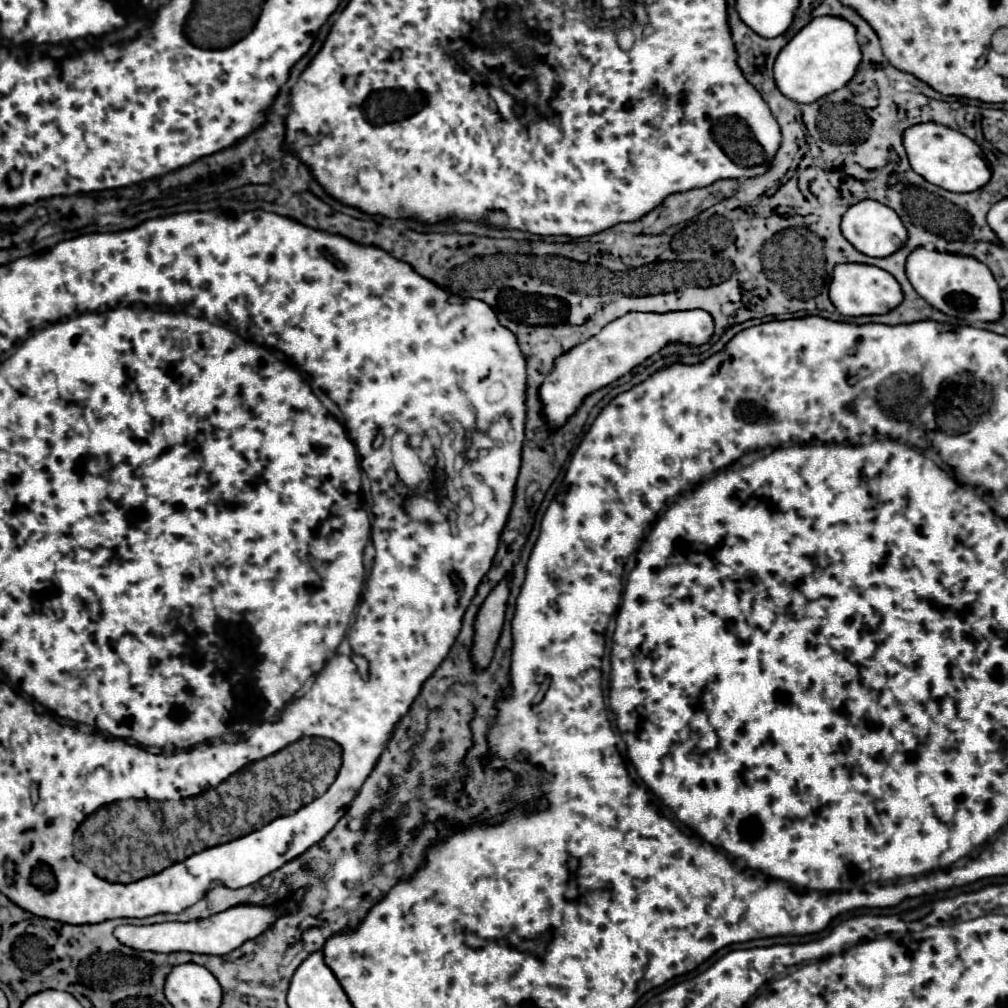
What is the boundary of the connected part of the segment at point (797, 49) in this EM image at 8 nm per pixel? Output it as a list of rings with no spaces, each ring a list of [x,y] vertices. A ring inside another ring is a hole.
[[[839,16],[813,18],[777,56],[773,72],[779,90],[797,102],[815,102],[841,86],[845,86],[861,64],[861,46],[857,40],[857,28]]]

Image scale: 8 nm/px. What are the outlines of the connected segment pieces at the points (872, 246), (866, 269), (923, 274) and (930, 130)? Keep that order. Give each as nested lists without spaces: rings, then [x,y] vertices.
[[[861,200],[853,204],[841,220],[841,232],[843,236],[863,254],[885,258],[887,254],[893,254],[901,244],[907,240],[907,230],[901,222],[901,218],[891,210],[889,206],[877,202],[877,200]]]
[[[837,264],[833,270],[829,298],[841,316],[863,316],[863,314],[885,314],[903,300],[899,282],[877,266],[869,264]]]
[[[923,246],[915,248],[907,256],[907,278],[917,290],[921,298],[927,298],[931,306],[937,310],[961,318],[967,324],[979,324],[979,322],[991,322],[999,318],[1001,310],[1001,298],[999,298],[999,286],[991,274],[991,270],[979,262],[973,256],[961,256],[961,254],[949,254],[949,252],[937,252],[927,250]]]
[[[921,122],[909,126],[903,132],[903,146],[909,156],[911,168],[927,182],[941,186],[949,192],[979,190],[979,186],[985,186],[987,178],[991,178],[991,170],[987,170],[981,148],[959,130],[951,130],[937,122]]]

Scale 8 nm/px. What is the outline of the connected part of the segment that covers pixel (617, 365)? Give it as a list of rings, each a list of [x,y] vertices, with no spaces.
[[[685,310],[671,314],[645,314],[645,312],[629,312],[615,322],[609,322],[595,338],[575,346],[559,358],[555,370],[545,378],[539,388],[543,414],[551,426],[561,426],[575,412],[575,406],[583,402],[583,398],[595,392],[601,386],[617,380],[627,374],[631,368],[641,364],[645,358],[659,352],[669,342],[683,344],[705,344],[713,334],[713,318],[705,310]]]

